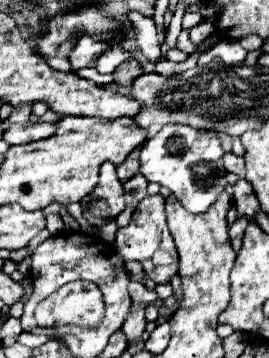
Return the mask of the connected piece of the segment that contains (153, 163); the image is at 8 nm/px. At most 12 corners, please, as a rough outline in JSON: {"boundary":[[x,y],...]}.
{"boundary":[[165,124],[143,144],[139,172],[201,214],[199,194],[189,152],[219,146],[215,132]]}

